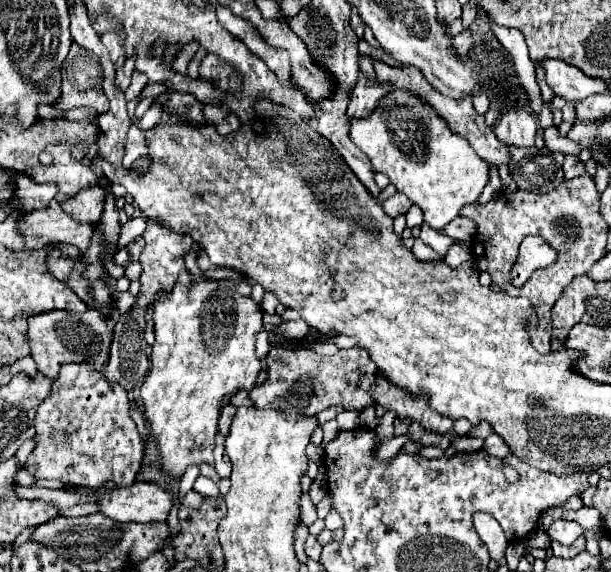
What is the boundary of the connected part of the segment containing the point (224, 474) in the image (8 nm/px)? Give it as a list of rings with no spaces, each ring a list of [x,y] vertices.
[[[218,434],[216,436],[216,446],[215,446],[215,470],[221,478],[229,478],[232,471],[232,464],[230,460],[225,456],[224,450],[225,438]]]

